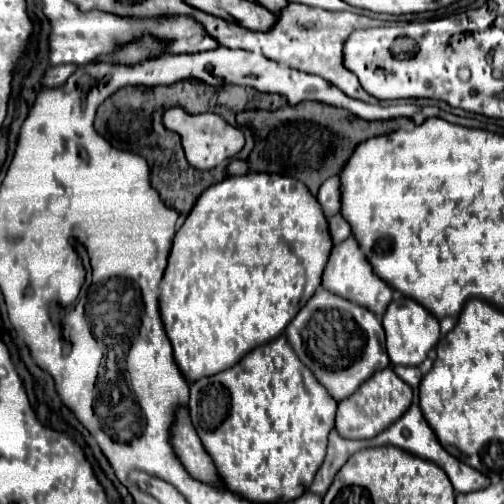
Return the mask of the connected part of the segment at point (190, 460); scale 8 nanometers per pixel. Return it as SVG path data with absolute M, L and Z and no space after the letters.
M182 408L178 412L178 422L172 426L172 446L180 458L182 464L186 464L186 470L190 472L192 478L220 486L220 478L216 476L214 464L210 456L206 454L204 446L198 440L198 434L190 422L188 410Z

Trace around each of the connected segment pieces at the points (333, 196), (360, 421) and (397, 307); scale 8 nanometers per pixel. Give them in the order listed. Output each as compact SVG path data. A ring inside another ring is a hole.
M334 176L334 178L326 180L326 184L322 184L316 200L324 206L324 212L328 218L340 212L340 180L338 180L338 176Z
M386 366L382 372L376 372L354 392L354 396L342 400L338 404L338 414L336 414L336 430L346 436L346 438L374 438L382 430L386 430L394 420L398 420L406 408L412 404L412 388L402 382L392 366Z
M396 296L390 302L390 306L382 318L382 326L386 332L386 352L394 366L396 364L420 366L440 338L438 320L434 320L434 316L426 308L422 308L418 302L414 302L412 298L406 298L406 296Z

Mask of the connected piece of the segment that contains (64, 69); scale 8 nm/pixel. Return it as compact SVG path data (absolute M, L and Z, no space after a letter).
M66 64L66 66L52 66L52 68L48 68L48 70L44 72L44 76L40 78L40 86L42 86L42 88L62 86L62 84L68 80L68 76L70 76L76 68L78 68L78 66L74 66L74 64Z

